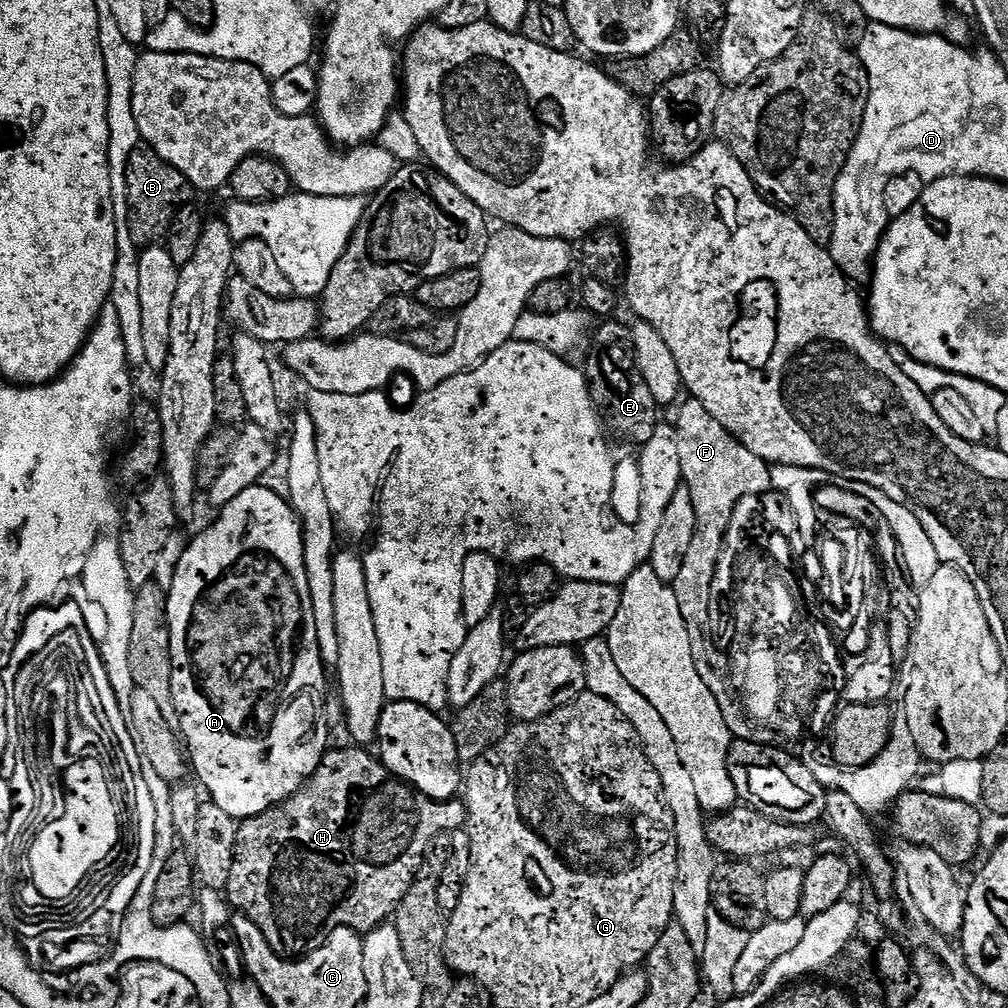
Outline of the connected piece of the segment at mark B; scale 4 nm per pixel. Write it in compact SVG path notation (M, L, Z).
M147 146L138 147L134 154L130 154L124 186L128 198L128 229L137 246L156 246L167 241L168 231L178 210L194 196L190 181Z

